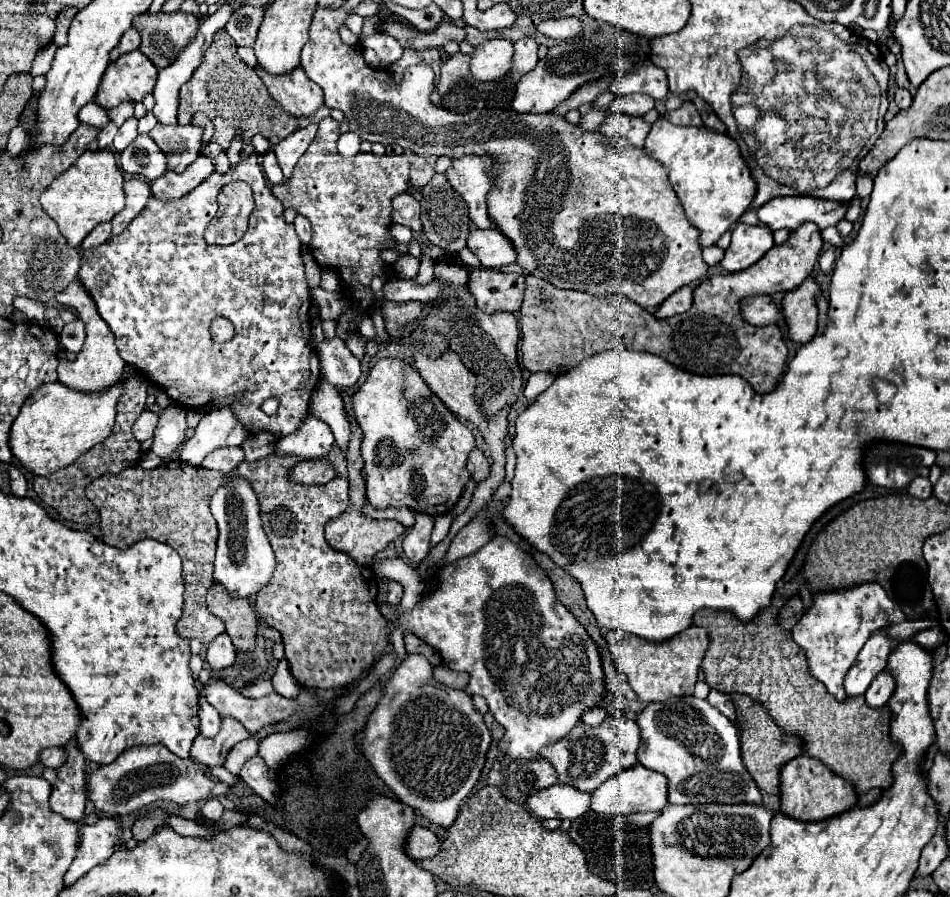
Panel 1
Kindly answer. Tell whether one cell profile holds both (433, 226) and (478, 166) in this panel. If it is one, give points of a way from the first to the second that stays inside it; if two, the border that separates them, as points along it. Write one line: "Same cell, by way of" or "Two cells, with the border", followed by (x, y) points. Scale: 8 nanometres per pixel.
Two cells, with the border (445, 174), (445, 180), (448, 180), (452, 189), (462, 196), (462, 199), (464, 199), (465, 204), (468, 206), (468, 217), (472, 227)

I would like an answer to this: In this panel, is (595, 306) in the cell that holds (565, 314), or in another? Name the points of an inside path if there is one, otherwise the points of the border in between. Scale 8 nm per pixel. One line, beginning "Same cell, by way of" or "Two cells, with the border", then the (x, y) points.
Same cell, by way of (580, 313)

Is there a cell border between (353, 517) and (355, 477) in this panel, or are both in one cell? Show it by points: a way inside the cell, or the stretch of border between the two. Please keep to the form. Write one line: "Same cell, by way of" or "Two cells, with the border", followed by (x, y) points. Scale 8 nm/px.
Same cell, by way of (357, 497)

